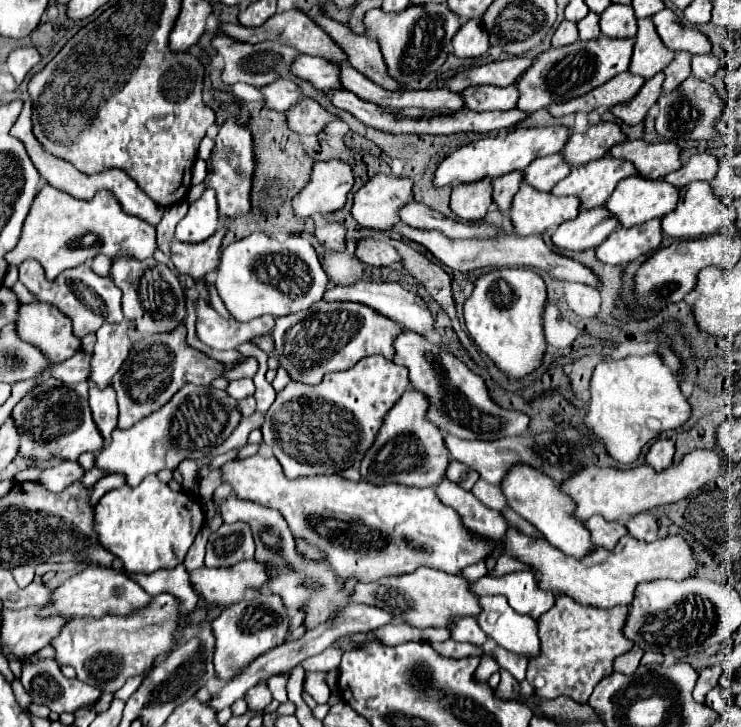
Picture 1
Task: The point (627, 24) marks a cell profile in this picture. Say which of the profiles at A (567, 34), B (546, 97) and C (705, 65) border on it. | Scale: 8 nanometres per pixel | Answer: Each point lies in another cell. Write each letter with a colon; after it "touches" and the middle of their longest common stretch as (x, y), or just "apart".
A: apart
B: touches (618, 37)
C: apart

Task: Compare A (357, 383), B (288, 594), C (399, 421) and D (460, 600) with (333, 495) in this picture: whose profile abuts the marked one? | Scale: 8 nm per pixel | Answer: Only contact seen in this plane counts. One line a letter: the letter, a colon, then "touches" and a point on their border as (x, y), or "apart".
A: touches (298, 476)
B: touches (268, 507)
C: touches (413, 485)
D: touches (407, 573)

